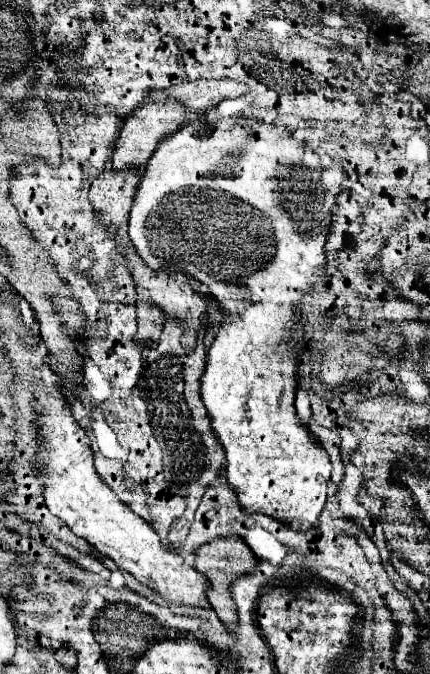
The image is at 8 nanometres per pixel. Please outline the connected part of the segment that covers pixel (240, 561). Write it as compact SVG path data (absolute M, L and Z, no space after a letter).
M226 536L226 538L218 538L218 540L212 540L200 548L196 548L196 560L194 560L194 568L198 568L198 572L202 572L206 576L206 580L210 580L210 596L208 596L208 602L210 606L216 610L218 618L222 620L222 624L230 630L238 628L238 612L236 612L236 606L230 598L230 582L238 576L238 574L246 574L250 572L258 562L256 562L256 556L252 554L252 550L248 548L248 544L240 538L240 536Z

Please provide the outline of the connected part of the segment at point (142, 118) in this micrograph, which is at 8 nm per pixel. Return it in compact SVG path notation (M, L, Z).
M166 100L164 104L148 102L142 108L138 108L132 116L126 118L126 122L120 130L120 136L116 140L114 154L112 154L114 170L124 170L124 168L142 168L144 170L146 162L150 160L150 156L154 154L158 144L180 128L180 122L182 122L184 114L186 114L184 106L176 100Z

